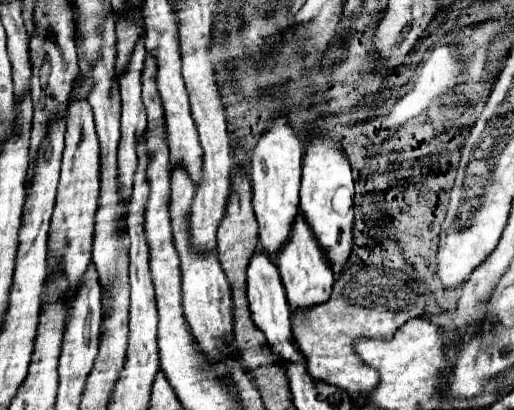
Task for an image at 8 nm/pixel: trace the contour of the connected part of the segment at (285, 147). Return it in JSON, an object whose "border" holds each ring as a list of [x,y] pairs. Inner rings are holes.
{"border":[[[281,116],[261,136],[253,150],[251,180],[253,180],[253,210],[259,222],[259,242],[265,254],[277,258],[277,252],[291,236],[293,222],[299,214],[299,184],[301,184],[301,146],[295,130]]]}

